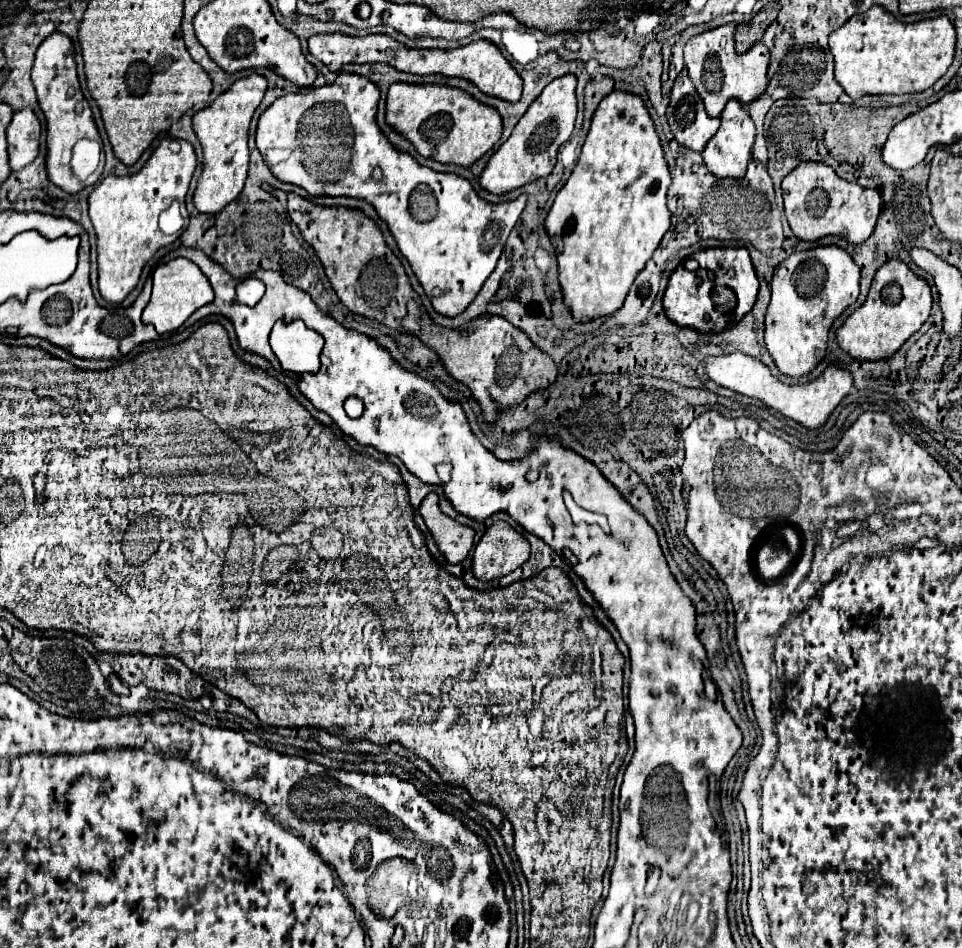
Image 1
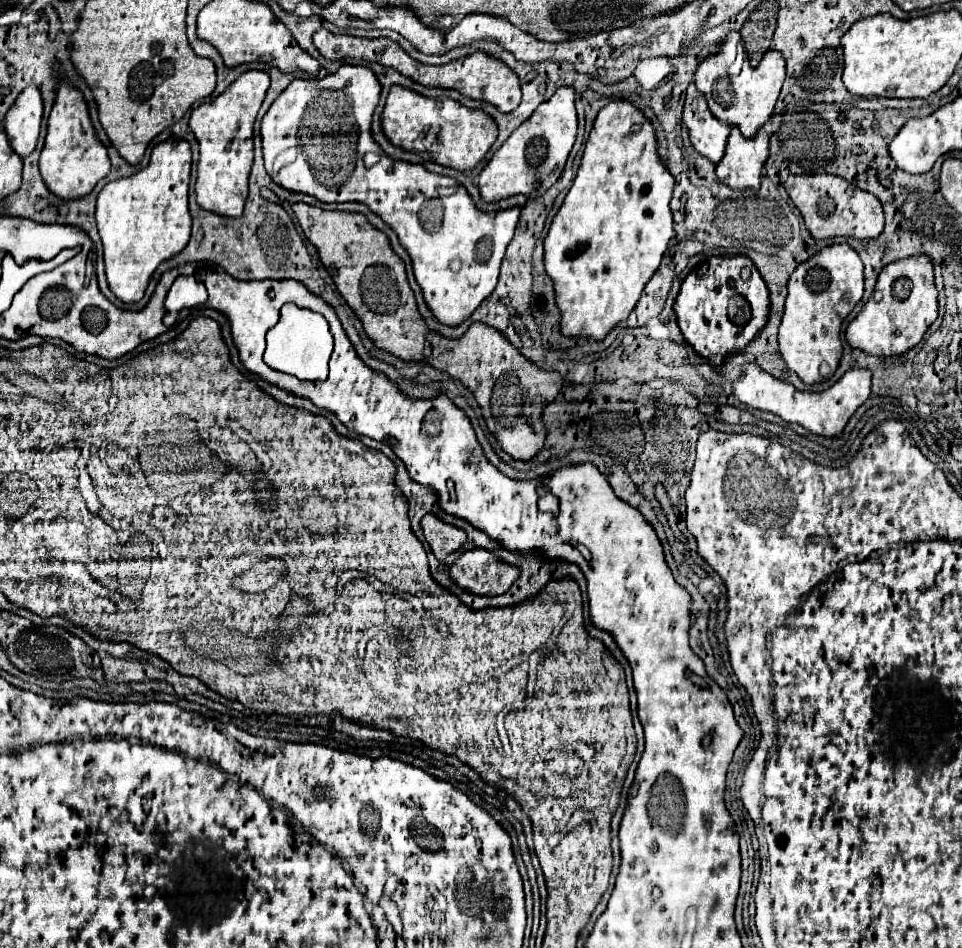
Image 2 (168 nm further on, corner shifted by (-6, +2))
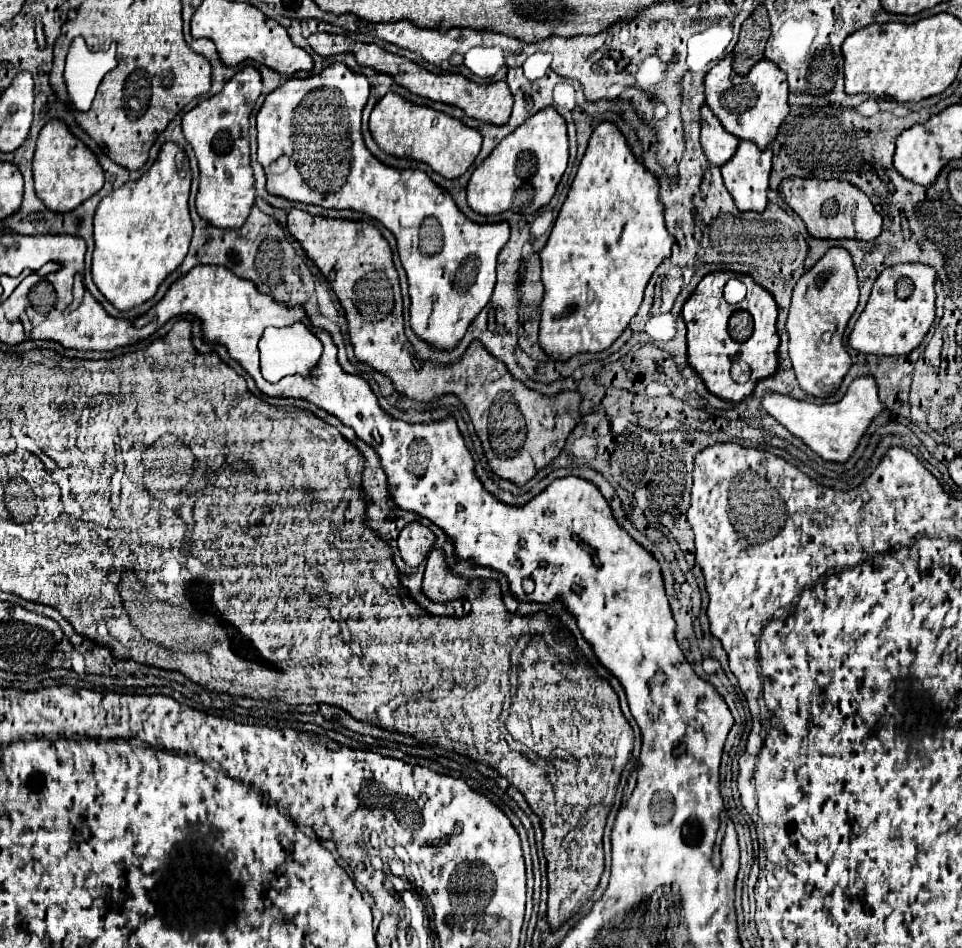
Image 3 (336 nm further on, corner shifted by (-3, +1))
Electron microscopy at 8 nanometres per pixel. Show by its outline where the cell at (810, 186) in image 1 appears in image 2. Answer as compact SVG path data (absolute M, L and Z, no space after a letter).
M801 174L789 176L785 190L793 204L799 208L809 234L815 240L827 240L835 236L869 240L883 232L883 206L877 196L859 190L841 176L833 174Z

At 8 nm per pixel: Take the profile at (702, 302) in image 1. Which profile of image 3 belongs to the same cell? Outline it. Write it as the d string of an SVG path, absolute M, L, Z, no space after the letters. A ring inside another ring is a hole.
M716 271L706 275L686 301L682 315L688 327L688 363L696 369L708 391L714 393L716 397L738 405L752 395L758 381L778 371L778 343L780 343L776 329L778 307L774 303L774 297L764 287L754 283L748 275L728 271ZM734 275L746 283L748 291L744 301L730 305L724 299L724 285ZM736 311L748 311L754 319L754 333L744 343L736 343L728 335L728 319Z

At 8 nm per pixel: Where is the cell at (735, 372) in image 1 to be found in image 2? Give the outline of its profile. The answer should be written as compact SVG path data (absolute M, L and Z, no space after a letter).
M747 362L741 370L741 376L733 382L733 394L757 410L767 410L777 416L781 416L785 422L801 424L811 434L819 436L839 436L849 422L849 418L855 414L855 410L869 398L871 394L871 372L869 370L847 370L841 380L837 380L831 388L823 392L801 392L789 382L783 382L769 372L761 370L755 362Z

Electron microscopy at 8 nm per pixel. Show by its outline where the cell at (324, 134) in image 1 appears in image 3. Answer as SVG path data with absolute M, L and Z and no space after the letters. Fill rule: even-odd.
M330 63L324 71L306 79L288 79L284 85L266 95L264 105L256 115L258 123L258 161L266 169L266 191L290 201L330 207L330 209L354 209L378 219L390 229L398 241L398 255L408 275L410 293L410 327L418 339L426 341L434 349L450 351L466 335L470 323L488 305L496 283L496 257L510 237L508 223L478 225L472 223L452 201L450 193L438 187L420 169L394 169L380 163L364 145L360 133L362 107L368 101L370 83L364 75L350 71L344 63ZM278 157L290 157L290 167L284 173L270 173L268 167ZM434 245L442 245L440 253L434 253Z

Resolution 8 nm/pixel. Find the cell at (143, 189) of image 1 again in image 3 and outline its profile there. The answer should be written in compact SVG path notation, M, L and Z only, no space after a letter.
M164 143L158 153L158 159L148 169L148 173L144 173L138 181L130 181L120 189L114 189L110 195L106 195L100 201L98 211L94 215L96 247L92 255L92 281L98 287L98 291L120 311L128 311L152 299L162 281L184 261L188 253L192 239L192 219L188 213L192 173L188 171L184 179L178 175L174 161L178 151L180 147L176 143Z

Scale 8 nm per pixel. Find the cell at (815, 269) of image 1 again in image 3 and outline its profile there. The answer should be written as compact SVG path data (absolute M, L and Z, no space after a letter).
M832 247L826 255L806 271L792 295L792 307L786 321L790 335L790 359L800 387L814 397L830 397L838 391L842 379L852 367L852 359L844 349L844 329L858 305L858 279L852 257L846 249Z

